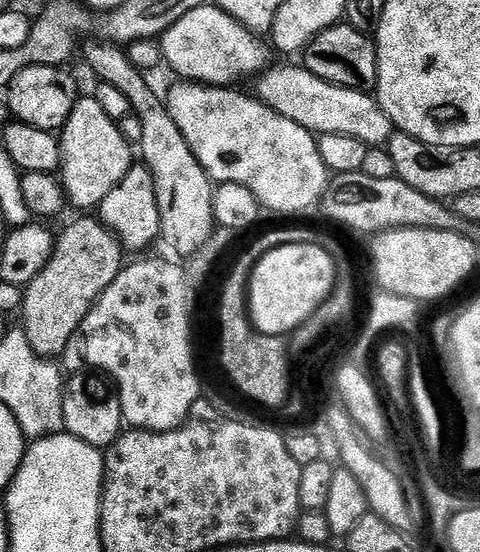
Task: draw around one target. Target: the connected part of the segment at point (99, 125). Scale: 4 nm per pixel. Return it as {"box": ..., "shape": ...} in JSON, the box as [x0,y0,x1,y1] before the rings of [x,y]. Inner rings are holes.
{"box":[59,96,133,211],"shape":[[[81,96],[77,100],[74,111],[70,111],[70,119],[65,123],[62,132],[59,134],[60,142],[60,163],[62,166],[62,184],[67,200],[72,201],[80,208],[80,211],[95,210],[106,199],[106,195],[110,195],[110,191],[114,191],[114,187],[118,185],[124,177],[127,177],[128,170],[133,168],[132,161],[133,146],[129,145],[128,140],[122,135],[119,124],[110,119],[110,115],[106,115],[106,111],[102,111],[102,103],[98,103],[95,96]]]}

